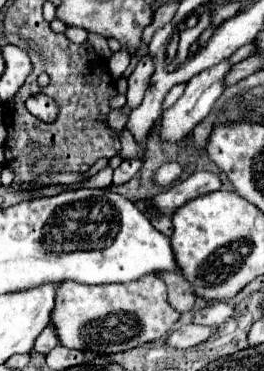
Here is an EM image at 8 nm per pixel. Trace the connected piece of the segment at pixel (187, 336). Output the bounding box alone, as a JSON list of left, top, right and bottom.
[166,325,216,349]

